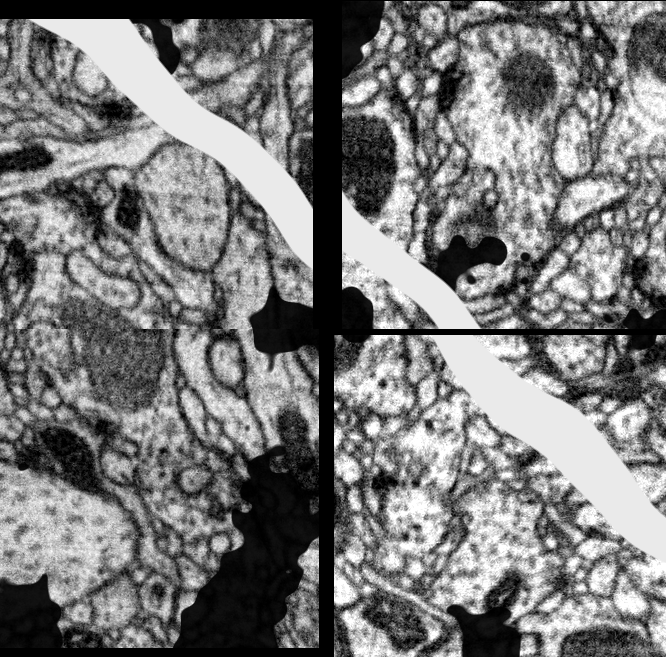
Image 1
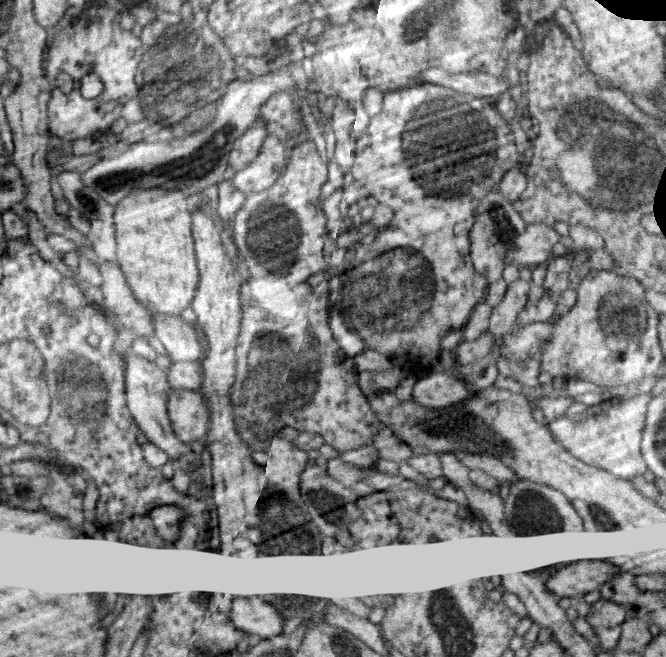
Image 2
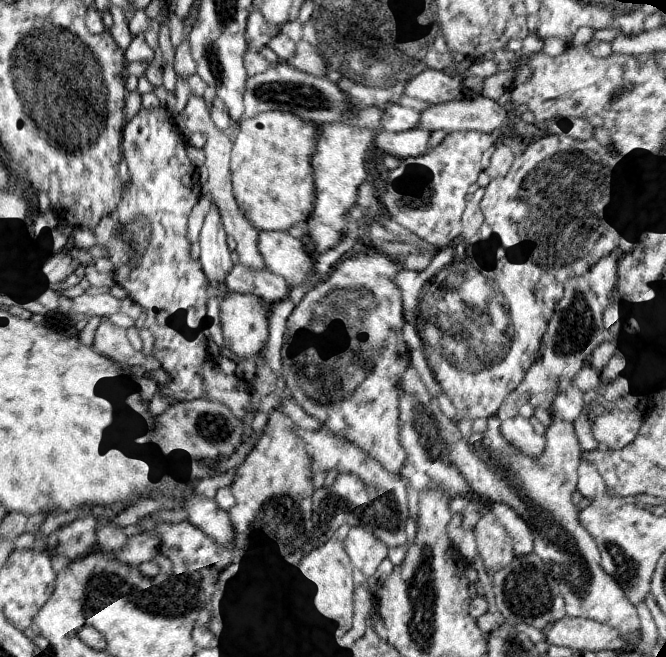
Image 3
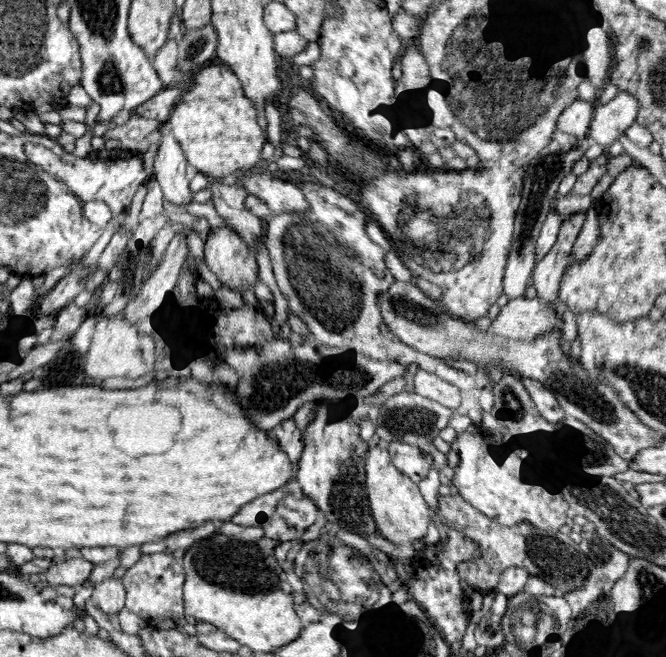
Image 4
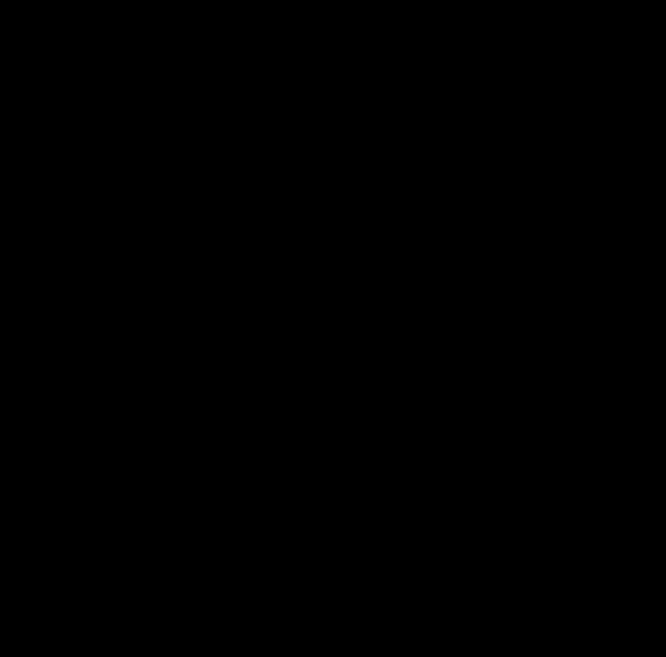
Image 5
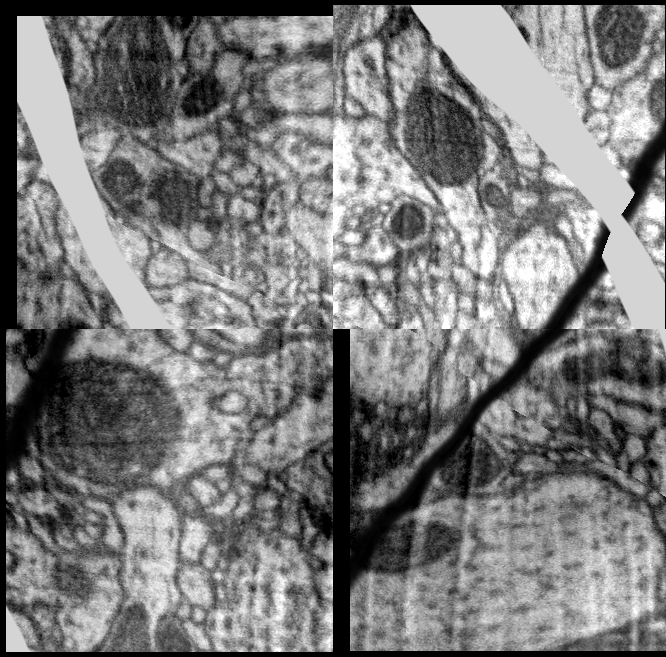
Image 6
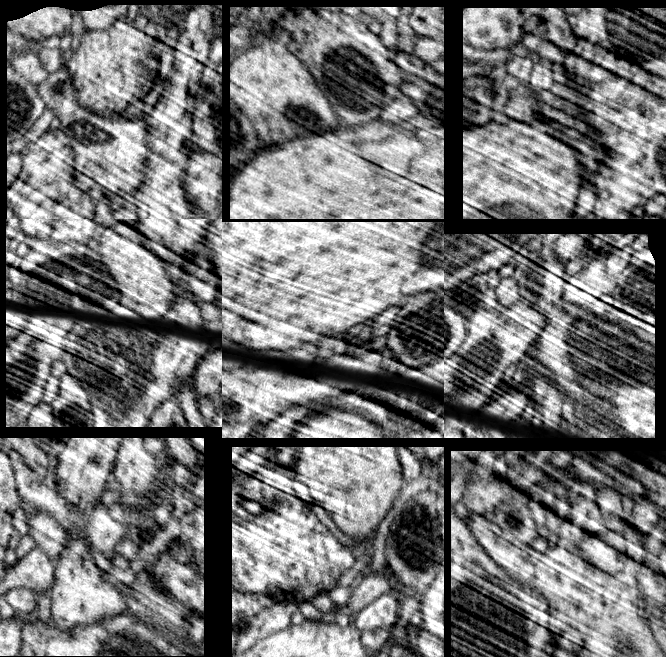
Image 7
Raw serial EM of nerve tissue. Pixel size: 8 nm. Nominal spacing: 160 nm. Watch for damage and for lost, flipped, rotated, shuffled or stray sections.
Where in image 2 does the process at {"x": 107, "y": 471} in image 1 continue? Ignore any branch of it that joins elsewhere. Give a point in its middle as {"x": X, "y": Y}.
{"x": 60, "y": 499}

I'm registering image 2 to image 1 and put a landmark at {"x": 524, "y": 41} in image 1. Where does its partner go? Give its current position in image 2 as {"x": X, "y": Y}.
{"x": 449, "y": 112}

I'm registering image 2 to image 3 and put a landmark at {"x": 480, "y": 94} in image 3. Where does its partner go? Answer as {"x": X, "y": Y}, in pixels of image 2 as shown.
{"x": 292, "y": 87}

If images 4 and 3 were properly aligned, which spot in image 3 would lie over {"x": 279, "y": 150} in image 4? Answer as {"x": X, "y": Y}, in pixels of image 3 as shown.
{"x": 334, "y": 234}

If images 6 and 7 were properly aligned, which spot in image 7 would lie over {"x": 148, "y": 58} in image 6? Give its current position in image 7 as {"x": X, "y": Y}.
{"x": 95, "y": 381}

